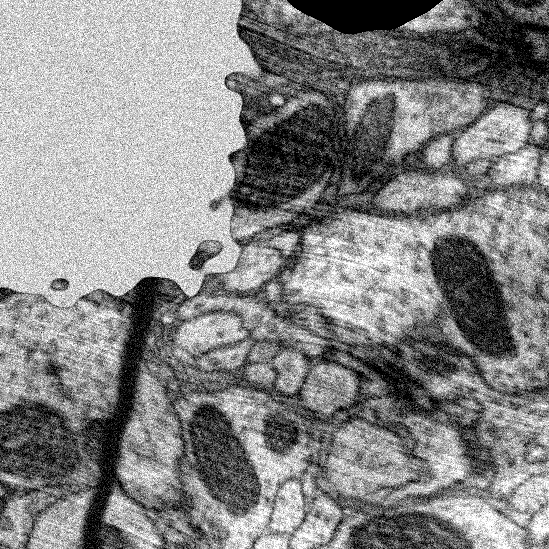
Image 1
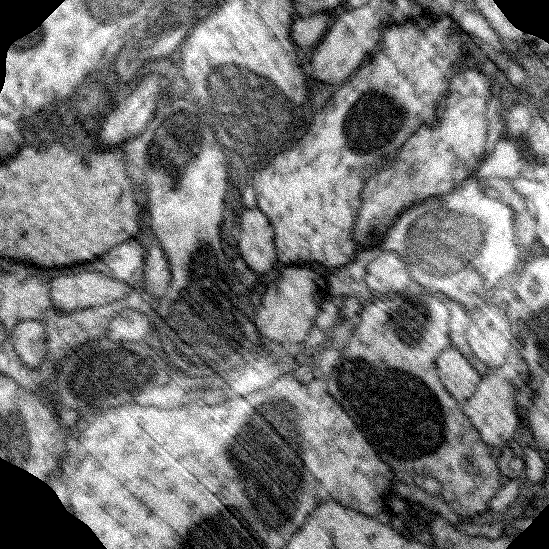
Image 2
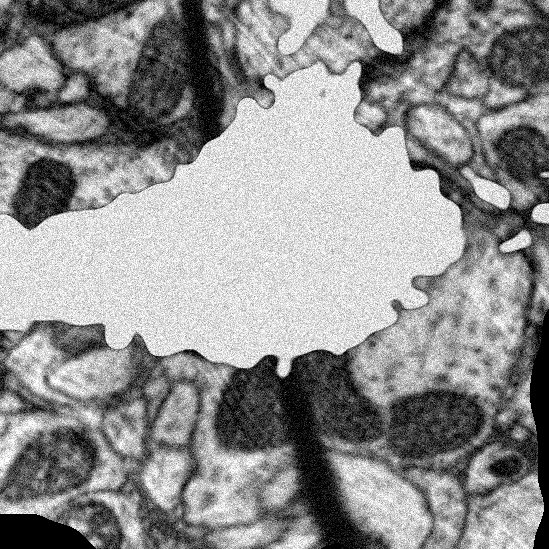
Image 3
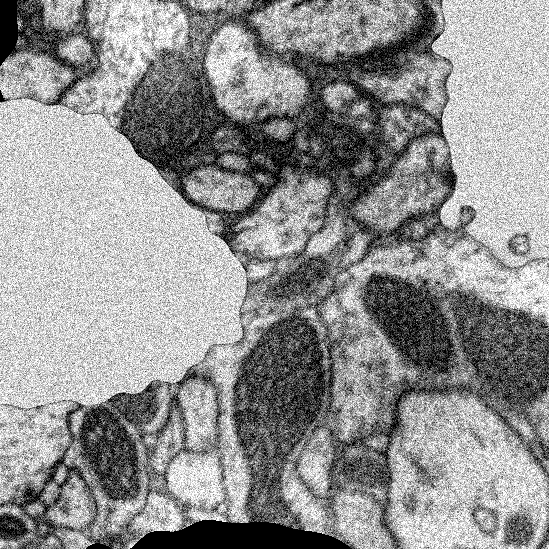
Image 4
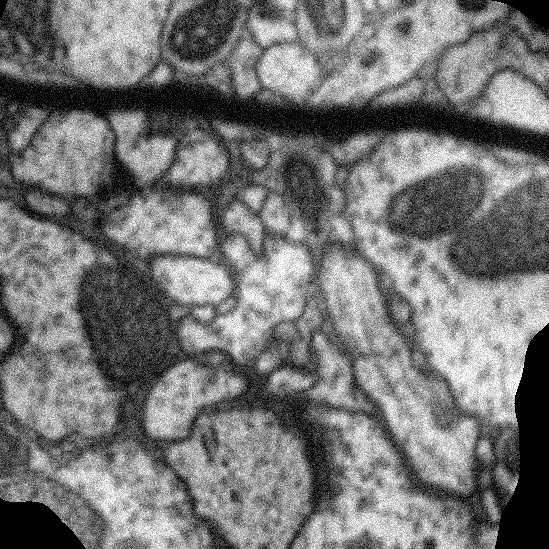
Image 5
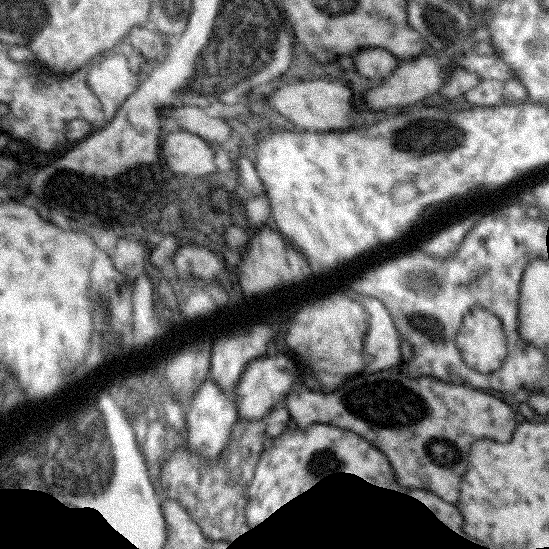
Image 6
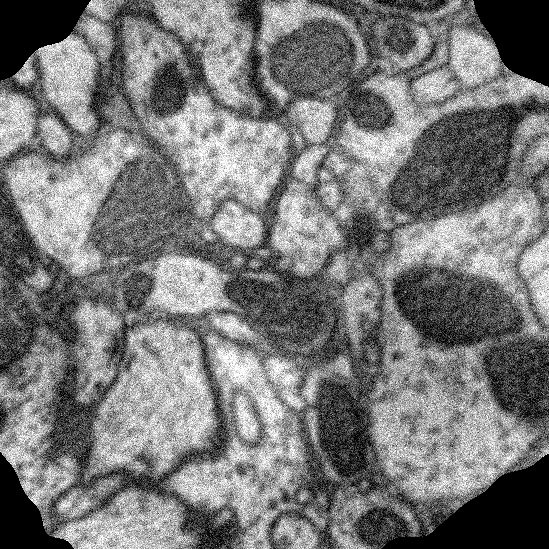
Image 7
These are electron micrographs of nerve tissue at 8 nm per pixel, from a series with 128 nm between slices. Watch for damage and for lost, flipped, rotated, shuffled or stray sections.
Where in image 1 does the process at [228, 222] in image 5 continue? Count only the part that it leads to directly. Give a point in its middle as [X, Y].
[292, 366]

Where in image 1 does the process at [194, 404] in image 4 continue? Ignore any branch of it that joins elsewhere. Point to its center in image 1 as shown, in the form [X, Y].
[289, 511]

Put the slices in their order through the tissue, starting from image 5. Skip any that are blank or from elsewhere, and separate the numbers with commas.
5, 4, 7, 2, 3, 1, 6

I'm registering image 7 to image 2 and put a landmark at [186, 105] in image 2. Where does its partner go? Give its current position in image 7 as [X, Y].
[116, 282]

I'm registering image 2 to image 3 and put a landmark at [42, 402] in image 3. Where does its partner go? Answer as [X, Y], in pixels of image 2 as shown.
[522, 266]

